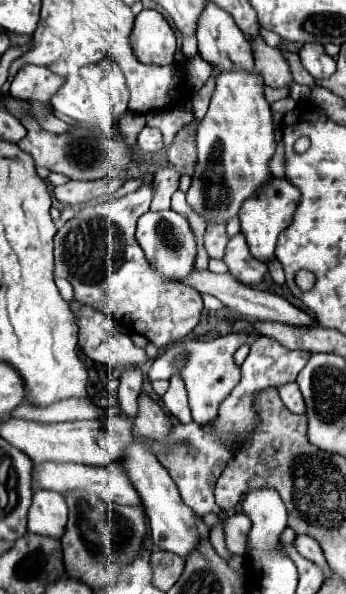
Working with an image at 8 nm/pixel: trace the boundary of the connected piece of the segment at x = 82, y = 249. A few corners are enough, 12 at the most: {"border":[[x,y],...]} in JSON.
{"border":[[153,184],[77,212],[55,276],[157,348],[203,300],[147,262],[135,224]]}

